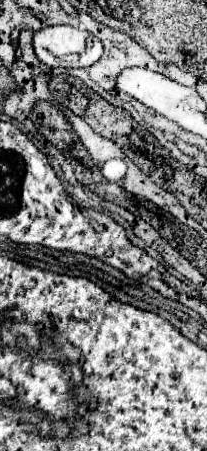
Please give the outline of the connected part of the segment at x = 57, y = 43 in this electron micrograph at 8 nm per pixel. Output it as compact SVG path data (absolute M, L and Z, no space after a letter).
M52 25L34 33L34 53L48 67L90 67L102 57L102 43L72 25Z

